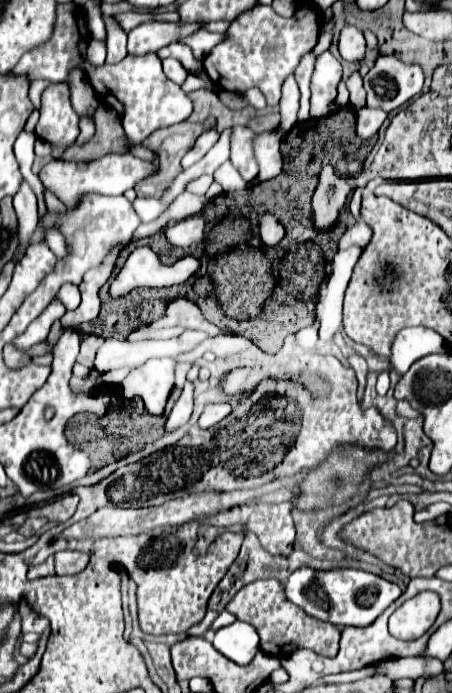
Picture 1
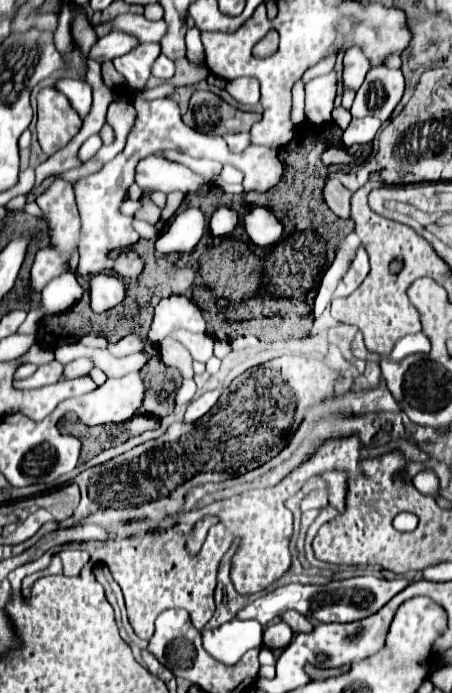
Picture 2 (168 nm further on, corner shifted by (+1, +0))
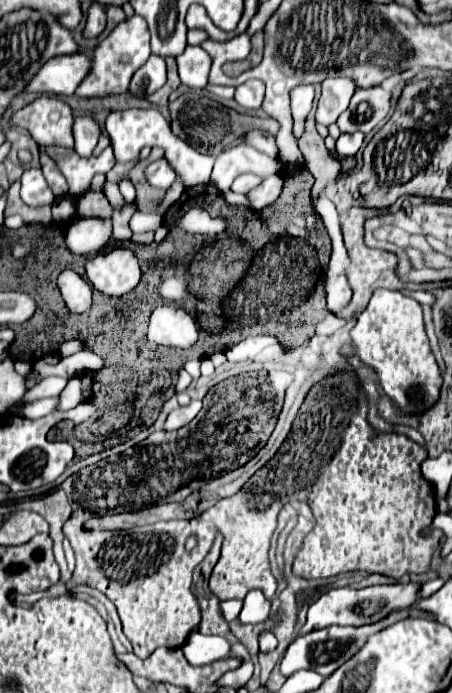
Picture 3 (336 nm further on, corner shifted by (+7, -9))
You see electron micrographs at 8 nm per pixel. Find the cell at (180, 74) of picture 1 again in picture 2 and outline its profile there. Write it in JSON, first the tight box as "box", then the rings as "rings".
{"box":[152,54,174,80],"rings":[[[160,54],[156,58],[156,62],[152,64],[152,76],[162,78],[162,80],[170,80],[174,76],[174,62],[170,58],[166,58],[164,54]]]}

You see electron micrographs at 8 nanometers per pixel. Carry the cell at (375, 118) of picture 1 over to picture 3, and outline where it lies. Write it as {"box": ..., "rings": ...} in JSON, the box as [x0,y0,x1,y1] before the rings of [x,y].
{"box":[336,133,364,157],"rings":[[[342,133],[336,139],[336,153],[340,157],[354,157],[364,143],[364,133]]]}

